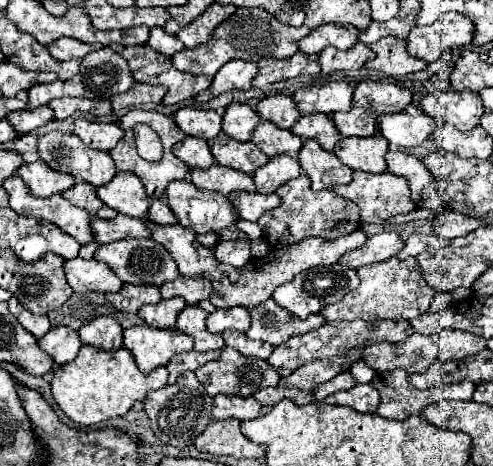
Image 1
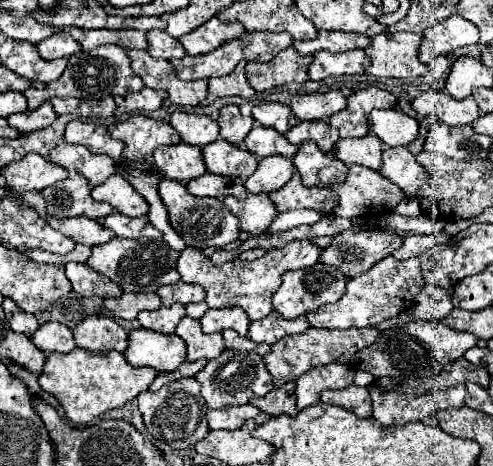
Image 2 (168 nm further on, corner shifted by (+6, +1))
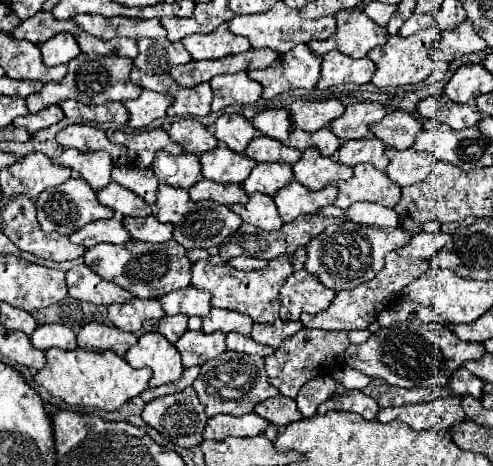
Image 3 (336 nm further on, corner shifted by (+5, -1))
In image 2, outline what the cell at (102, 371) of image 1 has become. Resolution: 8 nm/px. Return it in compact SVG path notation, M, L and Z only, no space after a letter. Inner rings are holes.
M75 348L73 352L67 354L53 352L47 356L47 362L39 374L39 386L59 400L71 422L89 424L91 418L107 410L121 408L125 402L137 398L141 392L149 388L155 376L157 370L135 368L117 350L111 350L107 354L93 354Z

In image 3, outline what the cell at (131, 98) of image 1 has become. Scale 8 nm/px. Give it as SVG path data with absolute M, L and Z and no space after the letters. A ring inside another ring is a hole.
M142 90L144 94L138 96L136 100L126 100L124 106L130 112L130 120L128 126L130 128L144 128L148 126L152 120L166 116L166 108L170 106L172 98L166 94L158 94L152 90Z

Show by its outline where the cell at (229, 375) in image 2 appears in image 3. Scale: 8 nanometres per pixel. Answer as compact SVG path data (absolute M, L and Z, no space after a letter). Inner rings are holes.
M222 352L218 358L206 362L200 368L198 378L194 380L194 390L200 398L200 402L206 406L208 416L216 414L232 414L232 416L244 416L254 410L254 406L262 400L268 400L278 394L278 390L268 382L264 360L260 356L248 356L240 352Z

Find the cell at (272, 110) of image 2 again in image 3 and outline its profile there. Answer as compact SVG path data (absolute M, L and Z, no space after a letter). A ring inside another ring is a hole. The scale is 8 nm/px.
M274 108L274 110L264 110L252 120L254 128L260 130L264 136L276 138L280 142L288 142L290 136L290 112L286 108Z

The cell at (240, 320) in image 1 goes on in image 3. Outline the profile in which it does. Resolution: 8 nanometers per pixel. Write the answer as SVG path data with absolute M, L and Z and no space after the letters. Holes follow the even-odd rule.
M212 308L204 320L202 320L202 330L206 334L212 334L216 330L228 334L228 332L240 332L244 336L250 336L252 332L252 320L244 314L238 314L238 312L232 312L232 310L218 310L218 308Z

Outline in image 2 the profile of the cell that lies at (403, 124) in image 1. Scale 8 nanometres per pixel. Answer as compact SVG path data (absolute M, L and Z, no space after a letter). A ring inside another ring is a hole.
M373 110L369 114L369 130L377 134L385 146L407 146L417 138L417 120L401 110Z

